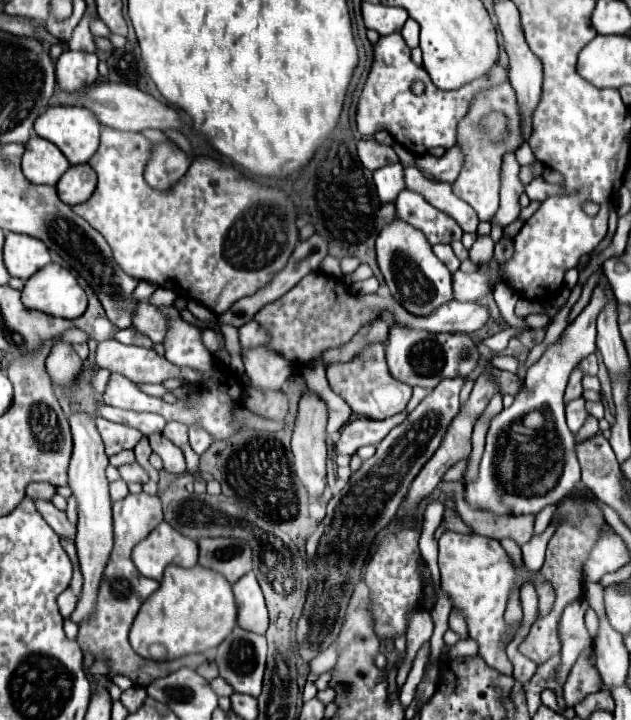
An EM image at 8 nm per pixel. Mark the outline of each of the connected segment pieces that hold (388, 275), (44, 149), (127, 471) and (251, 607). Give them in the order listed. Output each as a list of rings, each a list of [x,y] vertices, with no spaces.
[[[394,218],[388,222],[382,232],[376,238],[376,252],[378,252],[378,266],[380,272],[398,302],[412,312],[412,314],[430,314],[440,304],[450,302],[452,296],[452,274],[448,268],[436,258],[432,252],[432,246],[426,242],[426,236],[422,230],[410,226],[408,222],[402,222],[400,218]]]
[[[32,136],[26,144],[26,152],[22,156],[22,172],[34,184],[50,184],[56,186],[60,176],[70,168],[66,156],[44,138]]]
[[[126,464],[126,466],[120,466],[118,468],[118,472],[120,472],[120,476],[122,476],[122,480],[126,482],[126,484],[130,484],[130,482],[138,482],[138,484],[146,484],[148,482],[148,474],[142,470],[142,466],[140,464]]]
[[[254,572],[244,574],[238,582],[234,582],[232,590],[238,606],[238,626],[264,634],[268,630],[268,610]]]

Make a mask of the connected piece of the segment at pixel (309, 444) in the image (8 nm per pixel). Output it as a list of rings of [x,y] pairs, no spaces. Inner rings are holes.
[[[306,390],[300,400],[298,418],[292,434],[292,452],[294,452],[296,474],[302,486],[306,488],[308,496],[320,498],[326,488],[326,404],[310,390]]]

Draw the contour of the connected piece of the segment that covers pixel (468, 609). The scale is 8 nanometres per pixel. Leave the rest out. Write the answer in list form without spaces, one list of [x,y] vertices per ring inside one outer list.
[[[446,532],[440,536],[440,556],[438,566],[442,574],[442,592],[452,600],[452,608],[464,616],[468,624],[468,634],[478,642],[478,656],[486,664],[502,674],[512,676],[512,664],[502,648],[502,630],[506,632],[504,608],[508,592],[514,584],[522,586],[528,572],[526,568],[516,570],[498,540],[484,538],[478,534],[458,534]]]

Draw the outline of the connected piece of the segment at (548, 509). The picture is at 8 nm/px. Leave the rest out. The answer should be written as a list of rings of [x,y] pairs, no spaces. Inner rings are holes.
[[[558,502],[546,506],[536,516],[536,524],[534,524],[534,534],[542,534],[548,525],[550,524],[551,518],[558,507]]]

